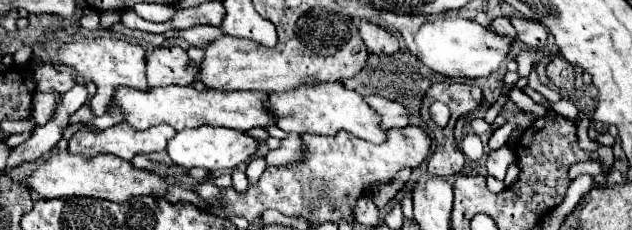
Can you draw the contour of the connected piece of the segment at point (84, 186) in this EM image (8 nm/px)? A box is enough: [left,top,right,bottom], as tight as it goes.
[24,152,166,202]

